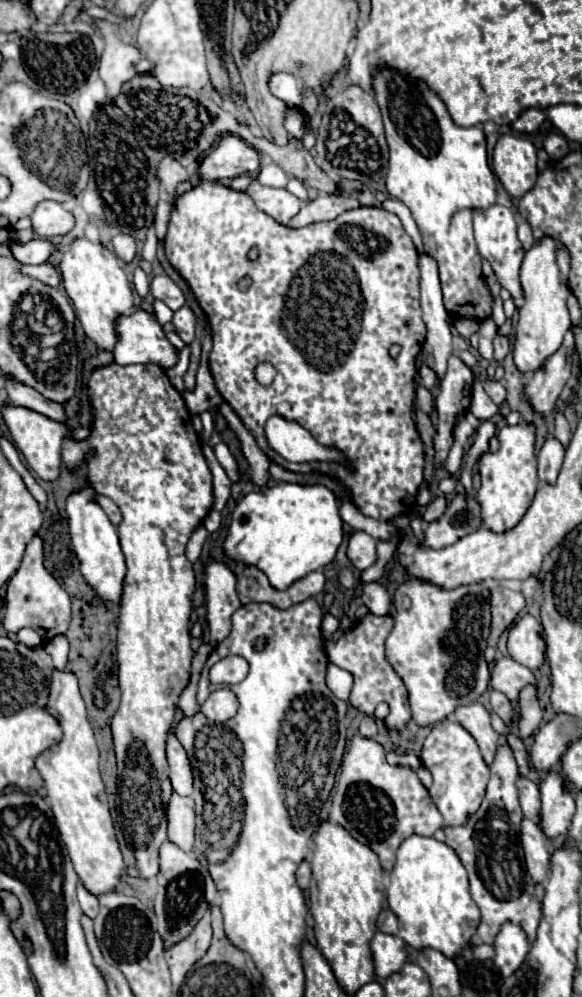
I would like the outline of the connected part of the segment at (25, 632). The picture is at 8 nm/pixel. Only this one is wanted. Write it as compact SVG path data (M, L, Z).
M21 629L17 633L17 641L23 643L23 645L27 645L27 647L41 647L45 643L45 641L39 639L39 635L33 629Z

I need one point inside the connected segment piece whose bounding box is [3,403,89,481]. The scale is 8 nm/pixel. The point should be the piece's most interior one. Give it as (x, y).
(39, 438)

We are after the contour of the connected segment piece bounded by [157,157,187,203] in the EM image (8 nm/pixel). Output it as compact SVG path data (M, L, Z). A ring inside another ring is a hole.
M165 157L157 165L157 177L159 177L163 189L169 195L169 203L173 203L173 199L175 199L175 185L179 181L187 179L187 171L173 157Z

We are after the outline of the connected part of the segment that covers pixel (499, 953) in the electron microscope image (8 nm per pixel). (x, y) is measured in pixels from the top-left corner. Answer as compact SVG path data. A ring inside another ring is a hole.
M507 921L501 931L497 933L495 941L495 965L501 971L503 977L509 977L525 959L527 951L529 951L529 939L525 937L525 931L521 929L521 925L515 925L511 921Z

